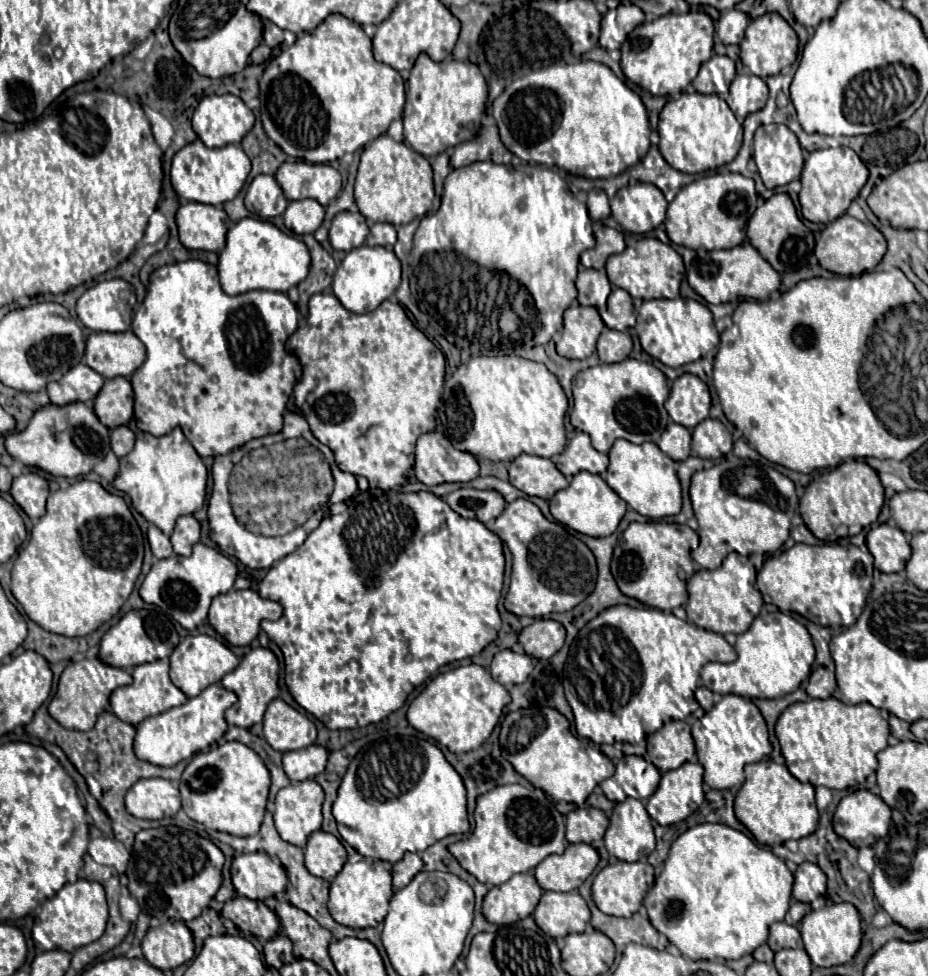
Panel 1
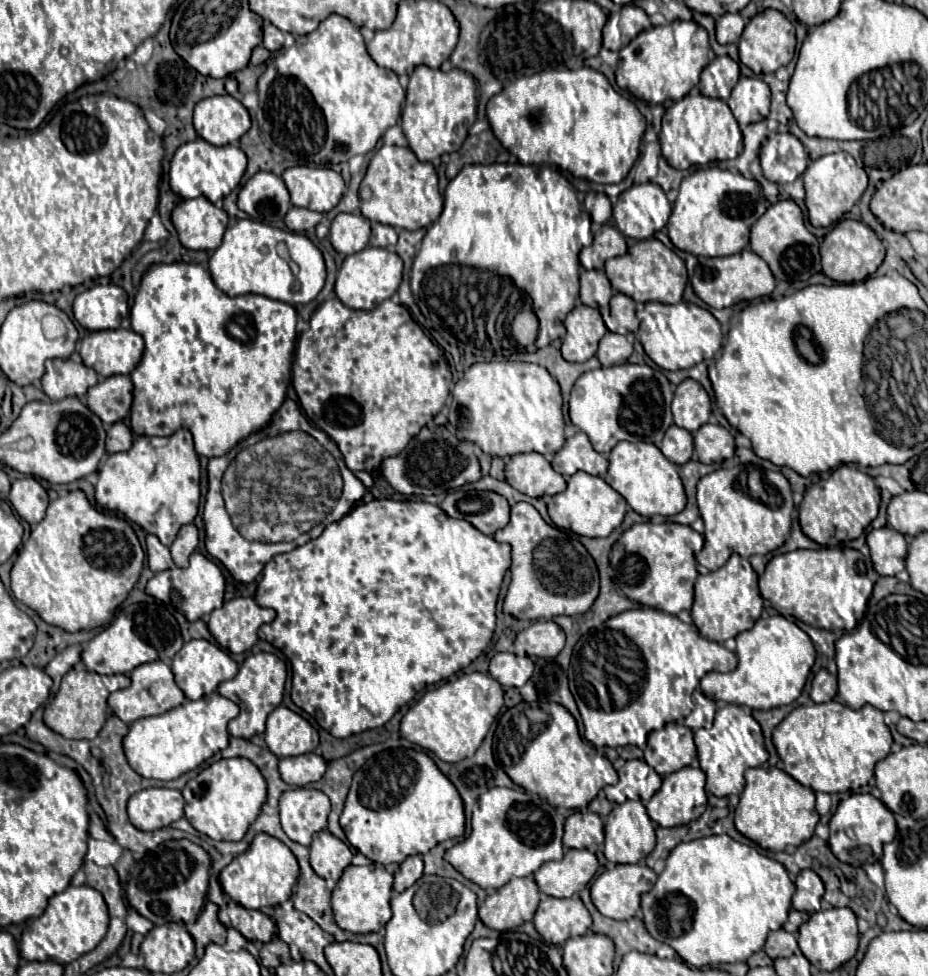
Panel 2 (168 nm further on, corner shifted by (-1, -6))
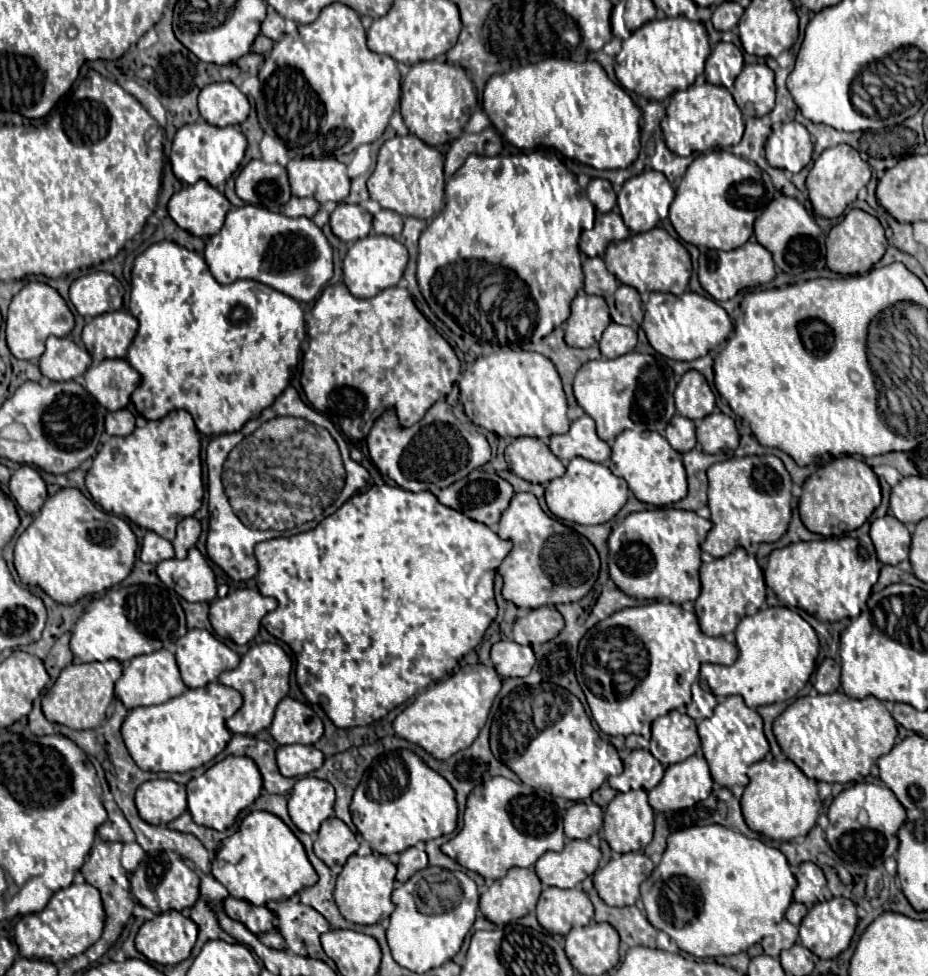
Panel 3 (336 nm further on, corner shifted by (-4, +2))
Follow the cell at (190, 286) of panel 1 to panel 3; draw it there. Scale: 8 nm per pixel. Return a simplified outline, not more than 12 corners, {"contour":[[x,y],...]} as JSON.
{"contour":[[156,242],[126,360],[146,420],[238,432],[288,386],[300,304]]}

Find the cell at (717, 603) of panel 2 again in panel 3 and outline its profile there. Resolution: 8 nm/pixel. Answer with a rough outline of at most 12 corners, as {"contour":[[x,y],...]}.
{"contour":[[754,554],[702,564],[700,630],[724,636],[766,601]]}

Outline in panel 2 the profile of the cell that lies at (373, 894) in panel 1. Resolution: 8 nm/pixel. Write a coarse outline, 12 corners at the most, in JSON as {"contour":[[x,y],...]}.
{"contour":[[347,866],[331,896],[337,926],[379,932],[393,876]]}

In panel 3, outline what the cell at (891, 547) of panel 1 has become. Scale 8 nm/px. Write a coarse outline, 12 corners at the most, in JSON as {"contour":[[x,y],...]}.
{"contour":[[892,514],[872,520],[878,560],[908,560],[910,532]]}

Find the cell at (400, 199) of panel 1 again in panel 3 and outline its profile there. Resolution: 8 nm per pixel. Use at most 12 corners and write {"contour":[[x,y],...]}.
{"contour":[[414,134],[386,140],[370,198],[400,216],[444,208],[444,156]]}

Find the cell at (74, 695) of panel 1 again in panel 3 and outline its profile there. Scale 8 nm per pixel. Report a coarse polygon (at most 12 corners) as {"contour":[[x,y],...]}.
{"contour":[[100,662],[70,664],[44,694],[50,722],[104,722],[114,682]]}

